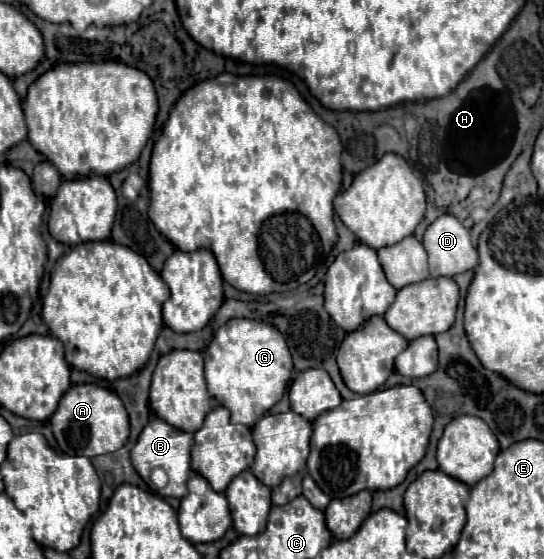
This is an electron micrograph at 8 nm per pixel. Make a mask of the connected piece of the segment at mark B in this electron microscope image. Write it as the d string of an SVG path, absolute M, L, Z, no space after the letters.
M153 417L153 419L143 427L143 431L141 431L135 447L131 449L131 463L133 463L135 471L143 477L143 481L145 481L147 485L151 485L151 479L149 479L151 469L161 467L161 469L167 473L169 483L167 483L163 489L157 489L157 493L159 493L161 497L177 497L177 499L181 499L183 493L187 493L187 479L189 479L189 471L191 471L191 459L189 459L191 437L193 437L193 433L181 431L181 429L165 423L163 419Z

